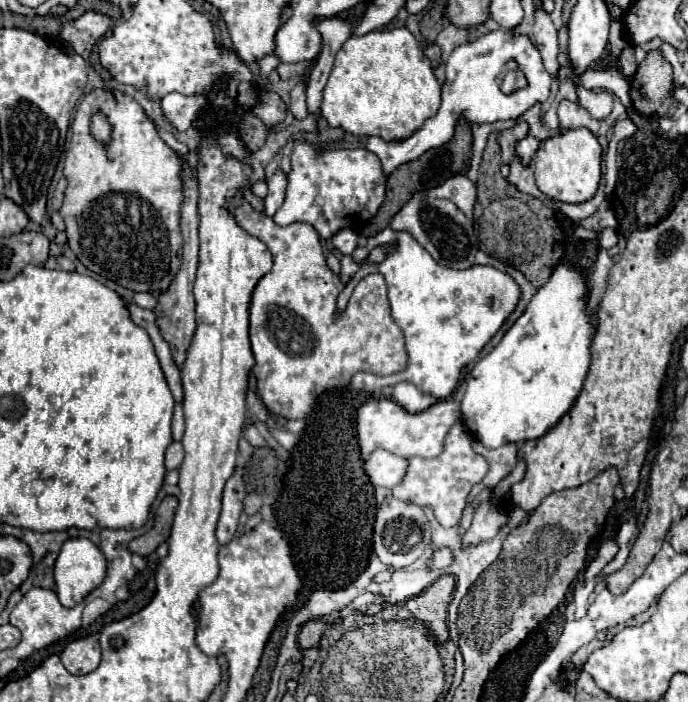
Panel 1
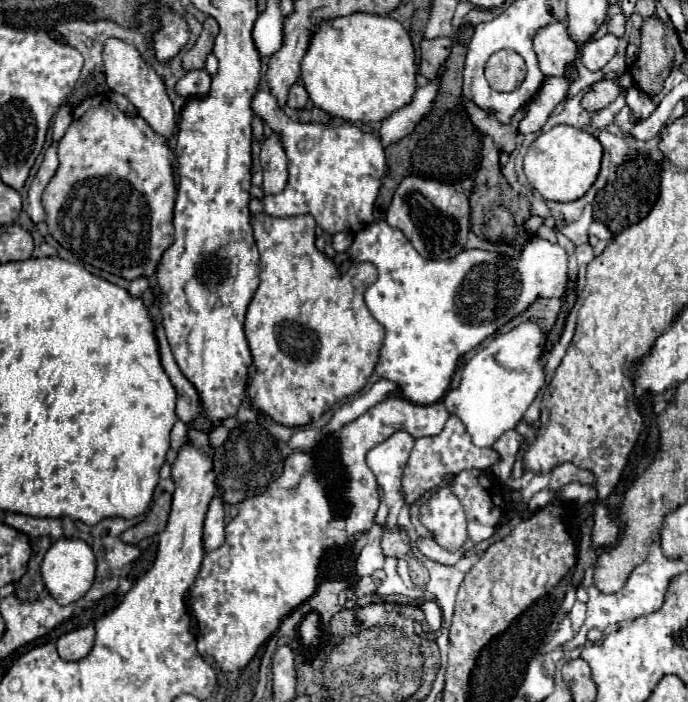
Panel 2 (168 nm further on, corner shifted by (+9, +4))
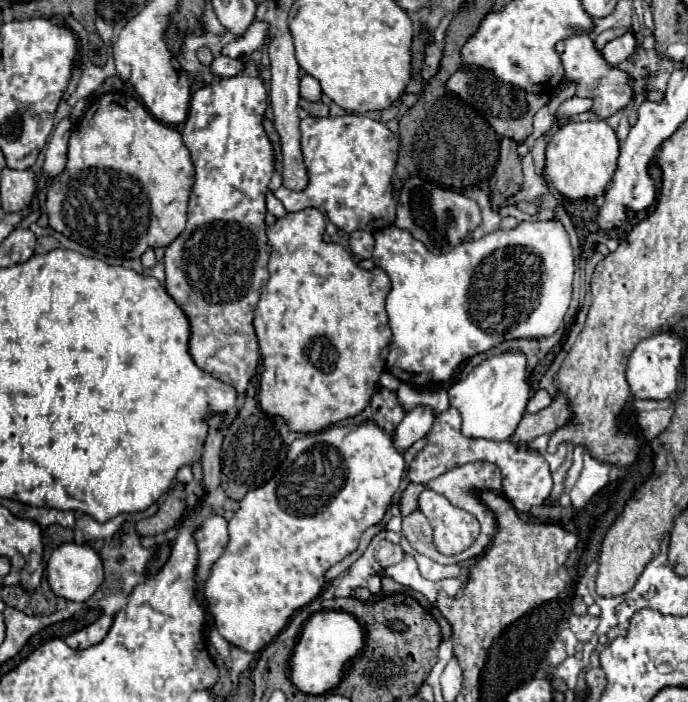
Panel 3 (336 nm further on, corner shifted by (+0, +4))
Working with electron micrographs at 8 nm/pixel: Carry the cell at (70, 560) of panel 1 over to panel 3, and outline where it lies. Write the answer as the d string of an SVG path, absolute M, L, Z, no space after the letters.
M68 542L58 546L48 564L46 564L46 576L50 582L50 588L56 596L62 596L66 600L74 600L74 602L84 602L88 600L96 588L102 584L104 580L104 568L102 568L102 560L98 556L98 552L88 546L88 544L76 544L76 542Z

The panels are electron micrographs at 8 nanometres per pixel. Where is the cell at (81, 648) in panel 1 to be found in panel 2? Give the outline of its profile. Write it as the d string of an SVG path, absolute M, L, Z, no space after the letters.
M85 626L69 634L63 634L57 640L57 652L59 656L63 656L63 660L81 660L83 656L87 656L87 652L91 652L93 640L95 640L95 628Z

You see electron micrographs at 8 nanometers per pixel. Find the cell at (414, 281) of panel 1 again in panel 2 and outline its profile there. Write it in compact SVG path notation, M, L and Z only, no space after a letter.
M379 220L355 234L355 242L347 254L351 256L351 262L373 262L379 270L377 282L369 286L369 310L385 328L375 372L381 378L395 382L403 396L415 404L439 402L445 396L457 360L463 354L477 348L487 336L525 312L537 298L559 298L567 288L567 252L559 244L551 244L539 236L525 242L517 260L479 248L461 250L451 260L425 260L415 252L403 232L391 228L385 220Z

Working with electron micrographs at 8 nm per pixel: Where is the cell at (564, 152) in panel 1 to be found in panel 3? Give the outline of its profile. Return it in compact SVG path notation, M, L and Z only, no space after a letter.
M604 120L590 122L568 122L558 126L546 146L544 172L548 174L552 186L568 200L596 198L604 194L616 172L620 148L614 130Z

